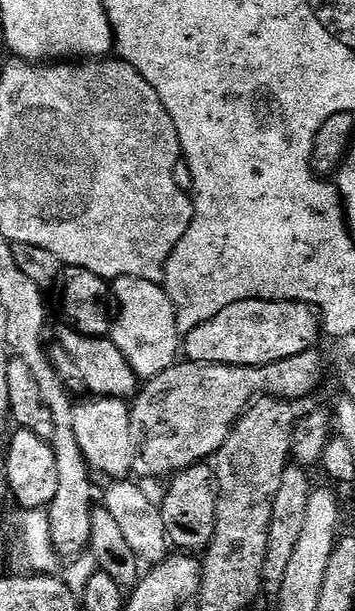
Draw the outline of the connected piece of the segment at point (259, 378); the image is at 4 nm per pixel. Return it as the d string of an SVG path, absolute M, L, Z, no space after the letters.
M318 350L297 353L297 357L285 357L260 367L230 367L216 363L176 362L174 367L165 369L157 377L146 380L141 390L130 404L129 428L132 437L131 470L140 480L170 477L177 471L196 466L200 461L207 461L225 445L227 435L235 426L244 411L264 395L275 399L300 401L323 379L323 359Z

